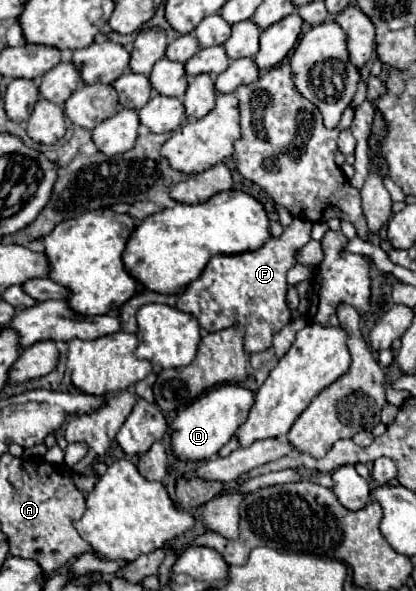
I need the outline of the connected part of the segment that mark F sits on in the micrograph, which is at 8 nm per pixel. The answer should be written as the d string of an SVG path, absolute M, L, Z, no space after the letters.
M293 218L291 226L283 230L281 238L269 238L269 242L255 252L213 256L201 276L187 284L187 288L177 296L177 308L193 314L199 320L199 326L207 332L243 324L247 328L245 352L265 352L273 346L275 334L291 320L285 300L287 272L297 264L295 250L311 240L311 228L313 224L309 220Z

